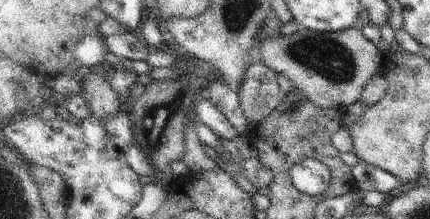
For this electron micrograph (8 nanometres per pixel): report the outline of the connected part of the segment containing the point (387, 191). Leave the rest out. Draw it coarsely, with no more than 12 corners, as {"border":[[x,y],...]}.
{"border":[[366,161],[353,167],[360,190],[389,199],[400,178]]}

